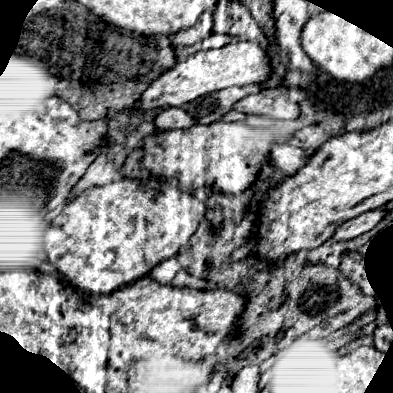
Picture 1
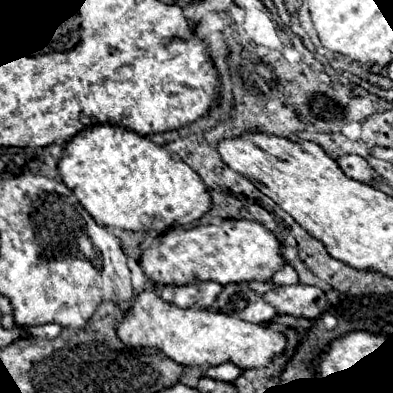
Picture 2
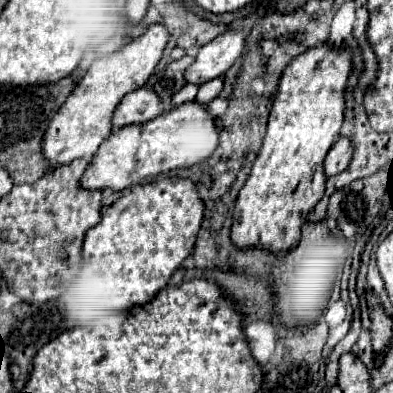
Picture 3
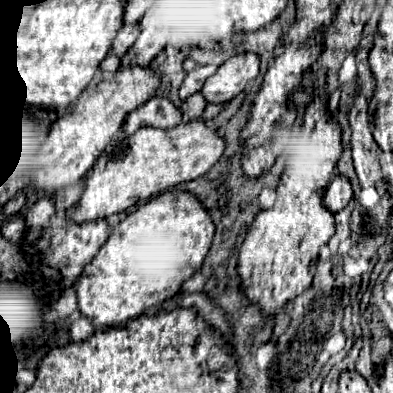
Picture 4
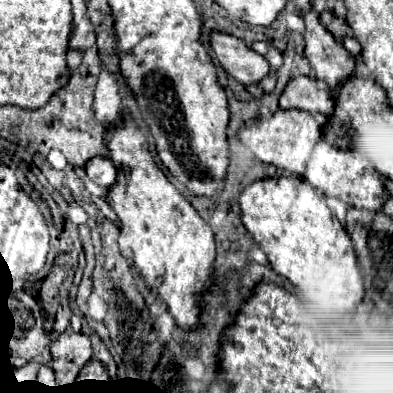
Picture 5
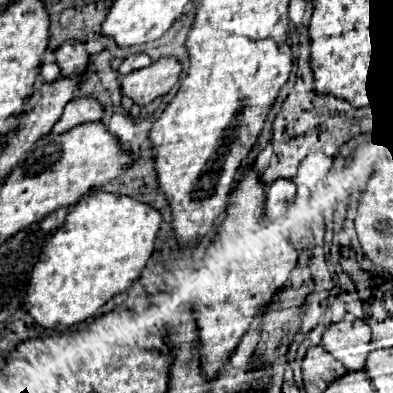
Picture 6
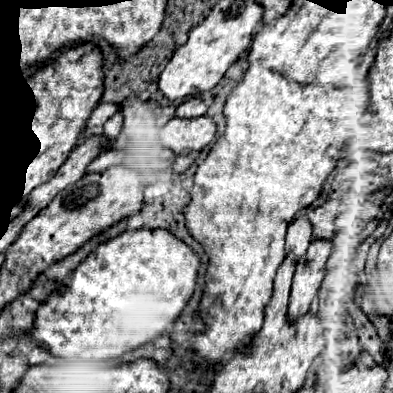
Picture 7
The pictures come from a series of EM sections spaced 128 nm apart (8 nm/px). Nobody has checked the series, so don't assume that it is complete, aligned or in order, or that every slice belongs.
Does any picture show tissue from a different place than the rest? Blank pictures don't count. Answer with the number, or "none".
none

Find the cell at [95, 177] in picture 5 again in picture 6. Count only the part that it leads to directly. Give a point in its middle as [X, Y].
[282, 192]

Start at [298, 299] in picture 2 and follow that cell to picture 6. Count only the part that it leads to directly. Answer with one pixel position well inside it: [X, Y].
[143, 87]

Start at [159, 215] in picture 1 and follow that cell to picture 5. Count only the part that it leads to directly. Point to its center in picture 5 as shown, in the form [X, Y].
[290, 220]

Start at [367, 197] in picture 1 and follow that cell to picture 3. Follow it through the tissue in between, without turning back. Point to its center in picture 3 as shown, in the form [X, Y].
[289, 177]

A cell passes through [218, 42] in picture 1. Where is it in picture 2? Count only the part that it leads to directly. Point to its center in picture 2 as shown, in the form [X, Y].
[228, 371]

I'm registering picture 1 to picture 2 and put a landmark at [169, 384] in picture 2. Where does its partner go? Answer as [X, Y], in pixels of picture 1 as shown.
[140, 47]

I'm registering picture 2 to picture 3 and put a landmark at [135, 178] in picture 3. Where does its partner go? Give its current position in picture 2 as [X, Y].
[148, 242]

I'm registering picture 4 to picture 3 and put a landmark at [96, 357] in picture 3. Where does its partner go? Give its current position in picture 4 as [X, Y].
[103, 368]

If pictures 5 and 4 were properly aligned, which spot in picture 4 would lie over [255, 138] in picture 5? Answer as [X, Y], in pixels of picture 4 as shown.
[191, 160]

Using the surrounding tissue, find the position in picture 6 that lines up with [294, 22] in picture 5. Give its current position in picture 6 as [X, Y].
[110, 37]

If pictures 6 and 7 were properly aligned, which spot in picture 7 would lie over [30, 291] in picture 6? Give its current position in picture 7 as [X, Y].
[67, 318]

